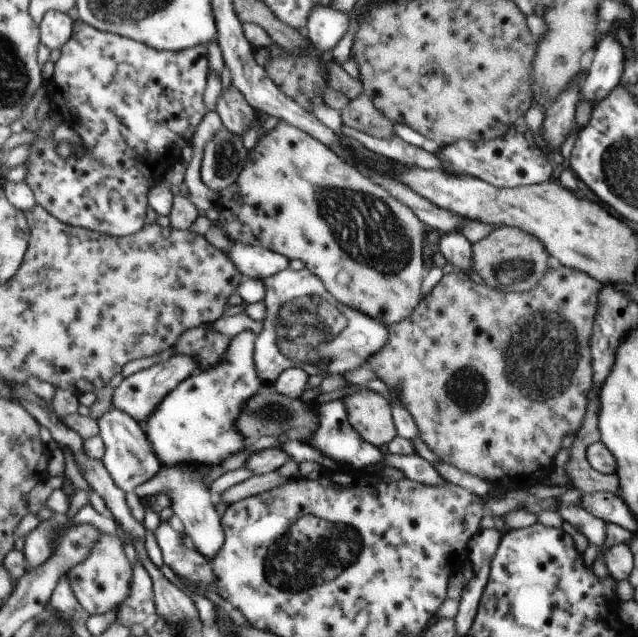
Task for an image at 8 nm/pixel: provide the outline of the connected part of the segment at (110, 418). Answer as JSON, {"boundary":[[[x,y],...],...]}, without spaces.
{"boundary":[[[111,408],[100,420],[101,435],[104,437],[108,454],[103,458],[106,468],[120,488],[126,492],[136,491],[139,486],[150,482],[164,470],[163,462],[147,434],[144,425],[128,412]]]}

